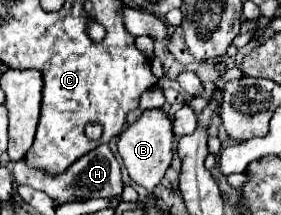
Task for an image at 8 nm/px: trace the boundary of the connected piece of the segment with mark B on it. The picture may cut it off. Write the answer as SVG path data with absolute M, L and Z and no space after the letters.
M148 109L140 115L138 121L128 125L118 139L118 155L124 161L124 167L128 169L128 175L132 181L142 185L144 189L152 191L164 177L166 169L172 163L172 145L174 145L174 133L172 133L172 123L166 117L162 109Z

